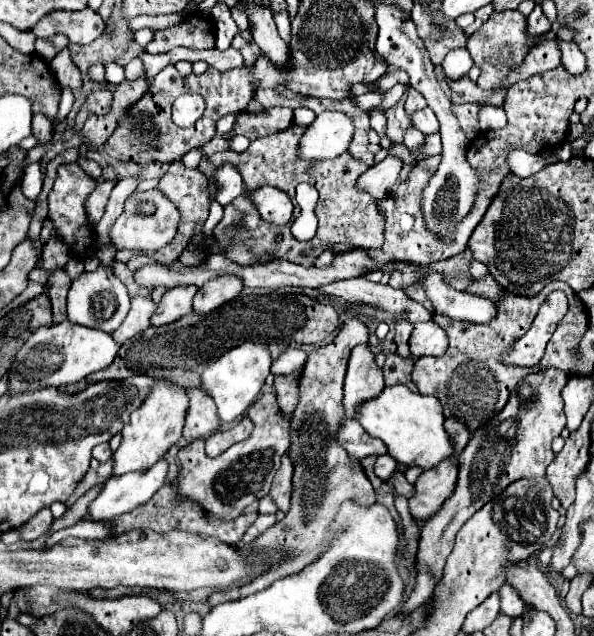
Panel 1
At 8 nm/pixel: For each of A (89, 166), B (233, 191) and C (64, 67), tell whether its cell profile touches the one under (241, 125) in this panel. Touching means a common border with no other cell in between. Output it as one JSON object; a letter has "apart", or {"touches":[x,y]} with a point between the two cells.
{"A":"apart","B":"apart","C":"apart"}

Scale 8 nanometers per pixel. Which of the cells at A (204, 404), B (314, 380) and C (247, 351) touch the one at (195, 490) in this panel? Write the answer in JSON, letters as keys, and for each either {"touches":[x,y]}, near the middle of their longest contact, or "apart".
{"A":{"touches":[193,439]},"B":{"touches":[289,435]},"C":{"touches":[251,405]}}

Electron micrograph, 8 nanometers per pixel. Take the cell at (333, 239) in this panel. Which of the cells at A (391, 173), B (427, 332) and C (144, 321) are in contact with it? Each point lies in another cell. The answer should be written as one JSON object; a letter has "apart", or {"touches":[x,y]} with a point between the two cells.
{"A":{"touches":[370,193]},"B":"apart","C":"apart"}

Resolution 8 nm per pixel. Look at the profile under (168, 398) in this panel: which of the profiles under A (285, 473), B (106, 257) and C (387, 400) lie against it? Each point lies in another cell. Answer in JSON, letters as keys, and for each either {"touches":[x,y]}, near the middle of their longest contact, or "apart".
{"A":"apart","B":"apart","C":"apart"}

